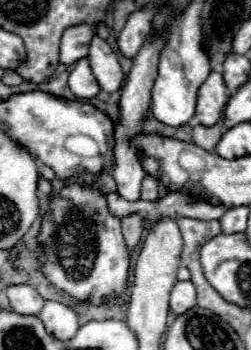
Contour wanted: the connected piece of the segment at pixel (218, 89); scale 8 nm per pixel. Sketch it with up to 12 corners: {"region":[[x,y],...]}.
{"region":[[210,72],[198,90],[196,118],[214,126],[228,102],[224,78]]}

